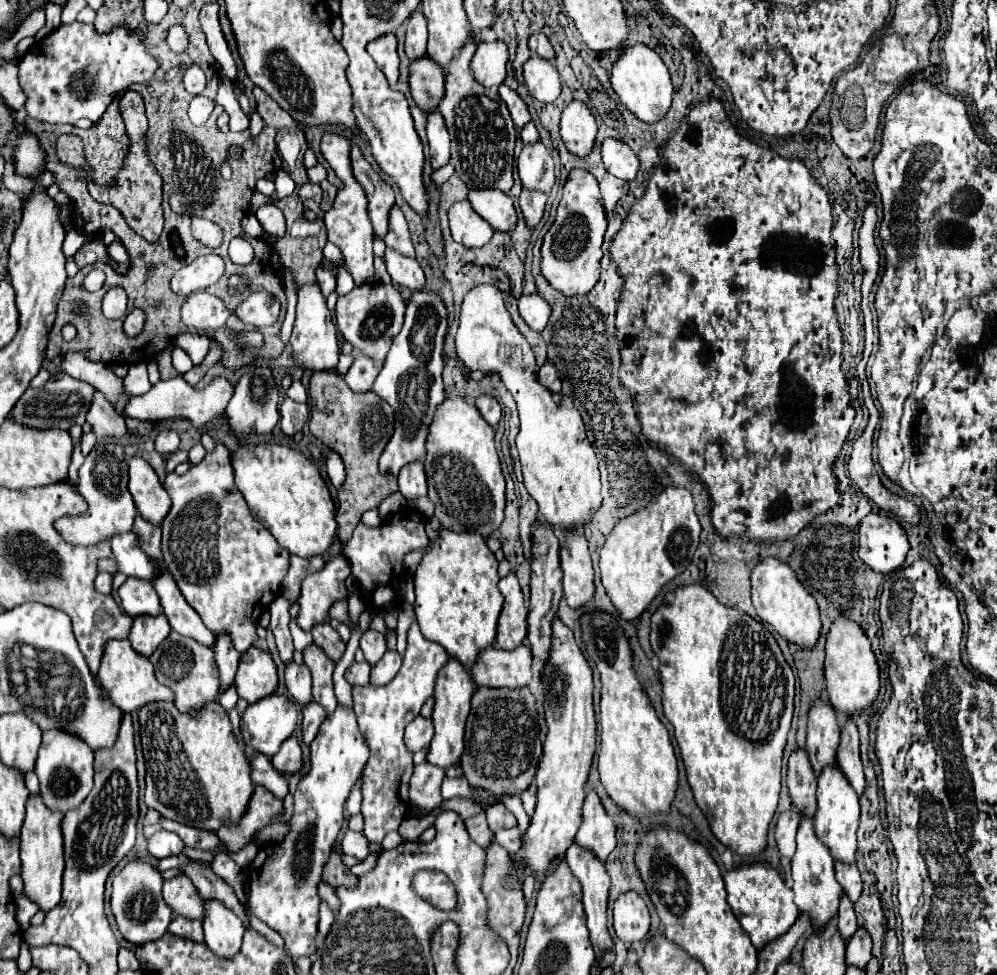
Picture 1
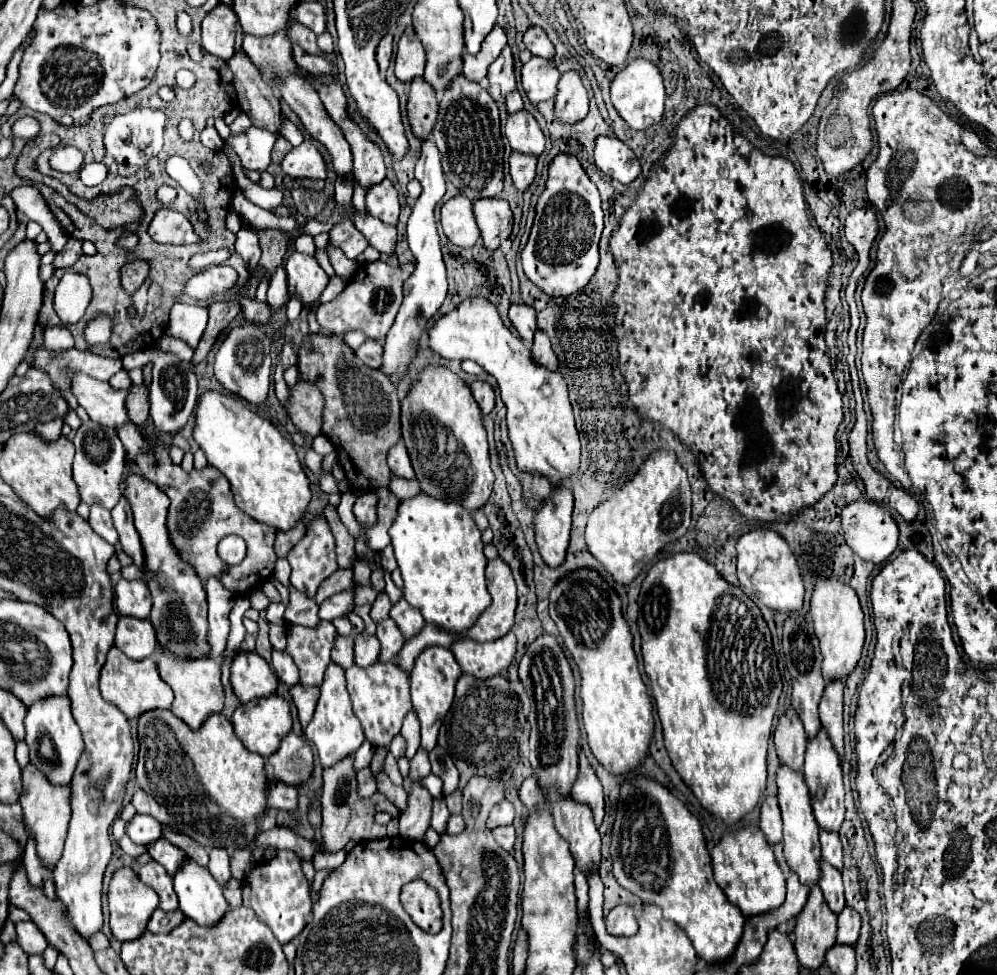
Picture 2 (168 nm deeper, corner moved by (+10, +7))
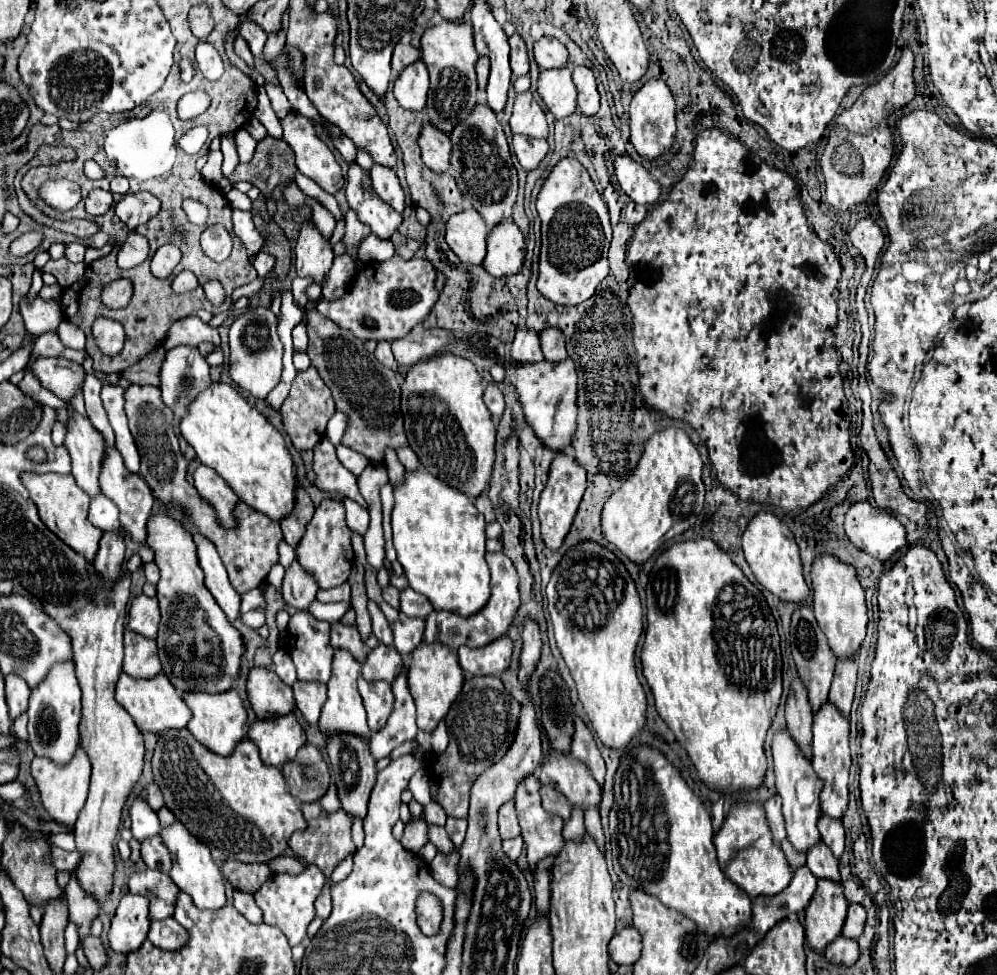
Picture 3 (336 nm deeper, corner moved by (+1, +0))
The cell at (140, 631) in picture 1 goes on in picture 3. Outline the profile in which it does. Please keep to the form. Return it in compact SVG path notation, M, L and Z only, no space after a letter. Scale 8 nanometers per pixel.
M125 631L125 659L123 671L131 677L153 679L153 675L161 673L161 663L157 657L157 647L153 639L137 635L135 631Z

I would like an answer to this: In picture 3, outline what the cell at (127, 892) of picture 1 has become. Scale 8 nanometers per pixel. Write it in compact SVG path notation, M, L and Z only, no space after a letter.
M125 895L111 919L107 933L109 947L117 953L131 953L147 939L149 931L149 903L141 895Z

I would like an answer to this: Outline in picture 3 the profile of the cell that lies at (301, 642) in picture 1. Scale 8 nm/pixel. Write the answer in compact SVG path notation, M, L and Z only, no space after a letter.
M251 589L241 595L241 613L247 613L249 609L265 609L265 597L259 589Z

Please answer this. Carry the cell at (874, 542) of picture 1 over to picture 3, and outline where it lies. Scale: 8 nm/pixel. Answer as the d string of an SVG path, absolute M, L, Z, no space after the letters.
M869 501L853 503L845 515L843 527L855 547L875 555L879 561L887 561L907 543L901 521L883 509L871 507Z

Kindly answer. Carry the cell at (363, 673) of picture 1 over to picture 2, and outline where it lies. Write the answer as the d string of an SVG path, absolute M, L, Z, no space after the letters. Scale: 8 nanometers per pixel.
M342 636L336 638L334 650L332 650L332 660L344 670L354 666L354 640L352 640L352 636L350 638L342 638Z

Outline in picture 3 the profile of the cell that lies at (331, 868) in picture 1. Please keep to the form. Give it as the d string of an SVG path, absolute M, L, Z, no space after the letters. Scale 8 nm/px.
M339 735L339 739L325 739L325 741L327 741L329 761L331 761L331 775L339 791L341 807L351 817L365 817L369 793L375 785L375 775L377 775L377 767L375 767L377 761L367 747L369 739L359 739L357 735Z

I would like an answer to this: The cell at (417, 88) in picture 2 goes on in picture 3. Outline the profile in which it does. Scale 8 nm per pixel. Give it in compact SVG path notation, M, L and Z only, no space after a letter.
M423 125L421 137L419 137L419 147L421 147L421 157L423 163L435 171L435 173L445 173L451 167L451 143L449 137L439 131L433 125Z

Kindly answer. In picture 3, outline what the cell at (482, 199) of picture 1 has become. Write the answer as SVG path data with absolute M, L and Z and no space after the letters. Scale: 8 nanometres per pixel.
M513 221L495 225L487 237L487 257L483 269L493 277L511 277L521 271L525 259L525 239Z

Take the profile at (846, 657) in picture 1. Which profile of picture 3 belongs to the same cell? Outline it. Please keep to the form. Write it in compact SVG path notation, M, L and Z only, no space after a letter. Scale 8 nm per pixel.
M829 553L815 557L811 565L811 585L813 585L813 611L821 631L827 635L829 645L837 657L851 657L859 651L865 631L867 631L867 605L865 593L855 577L855 569Z

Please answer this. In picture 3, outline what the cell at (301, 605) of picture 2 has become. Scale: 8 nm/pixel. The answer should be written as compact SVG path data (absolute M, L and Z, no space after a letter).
M297 559L287 567L285 577L283 577L283 585L281 585L281 593L287 605L307 611L309 603L315 599L315 593L319 591L319 585L315 583L315 577L309 575L309 571L303 571L303 567L299 567Z

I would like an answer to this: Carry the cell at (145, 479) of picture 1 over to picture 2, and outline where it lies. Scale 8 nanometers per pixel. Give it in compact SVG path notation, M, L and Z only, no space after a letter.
M140 474L126 476L124 488L126 500L130 500L130 508L134 512L134 526L142 538L144 558L146 558L146 582L154 598L154 606L150 612L150 622L156 628L158 644L176 652L178 656L202 658L208 656L208 640L206 640L206 592L196 576L196 572L182 564L178 552L170 544L166 532L166 512L168 512L168 496L156 488L154 482L146 480Z

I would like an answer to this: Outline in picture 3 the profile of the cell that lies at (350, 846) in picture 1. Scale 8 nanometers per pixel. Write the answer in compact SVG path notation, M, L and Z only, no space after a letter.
M326 878L325 885L319 895L320 897L318 897L315 902L316 917L319 917L323 921L329 917L332 911L332 901L330 895L331 886L330 878Z

